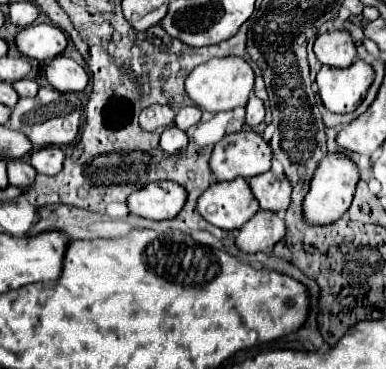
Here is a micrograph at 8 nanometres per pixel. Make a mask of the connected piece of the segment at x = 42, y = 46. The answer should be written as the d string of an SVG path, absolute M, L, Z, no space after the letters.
M52 24L28 26L28 28L20 30L16 36L18 50L24 56L36 58L36 60L50 60L50 58L62 54L66 44L68 44L66 34Z

